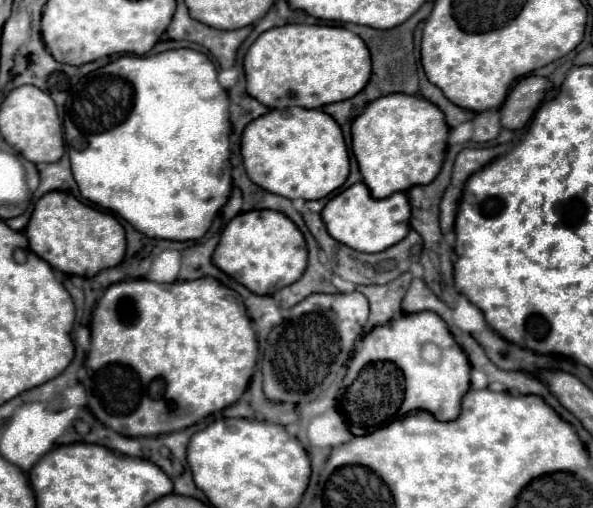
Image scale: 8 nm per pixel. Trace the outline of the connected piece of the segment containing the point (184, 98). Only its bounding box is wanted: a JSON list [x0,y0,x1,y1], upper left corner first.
[65,49,231,239]

